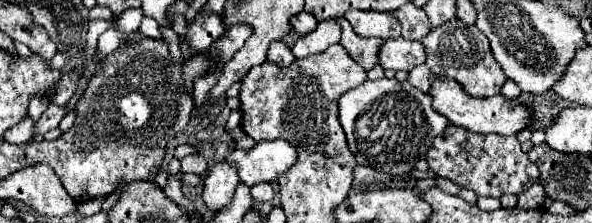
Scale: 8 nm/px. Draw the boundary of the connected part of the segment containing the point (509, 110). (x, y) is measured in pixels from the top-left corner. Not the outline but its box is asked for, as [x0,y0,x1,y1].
[433,79,533,135]

